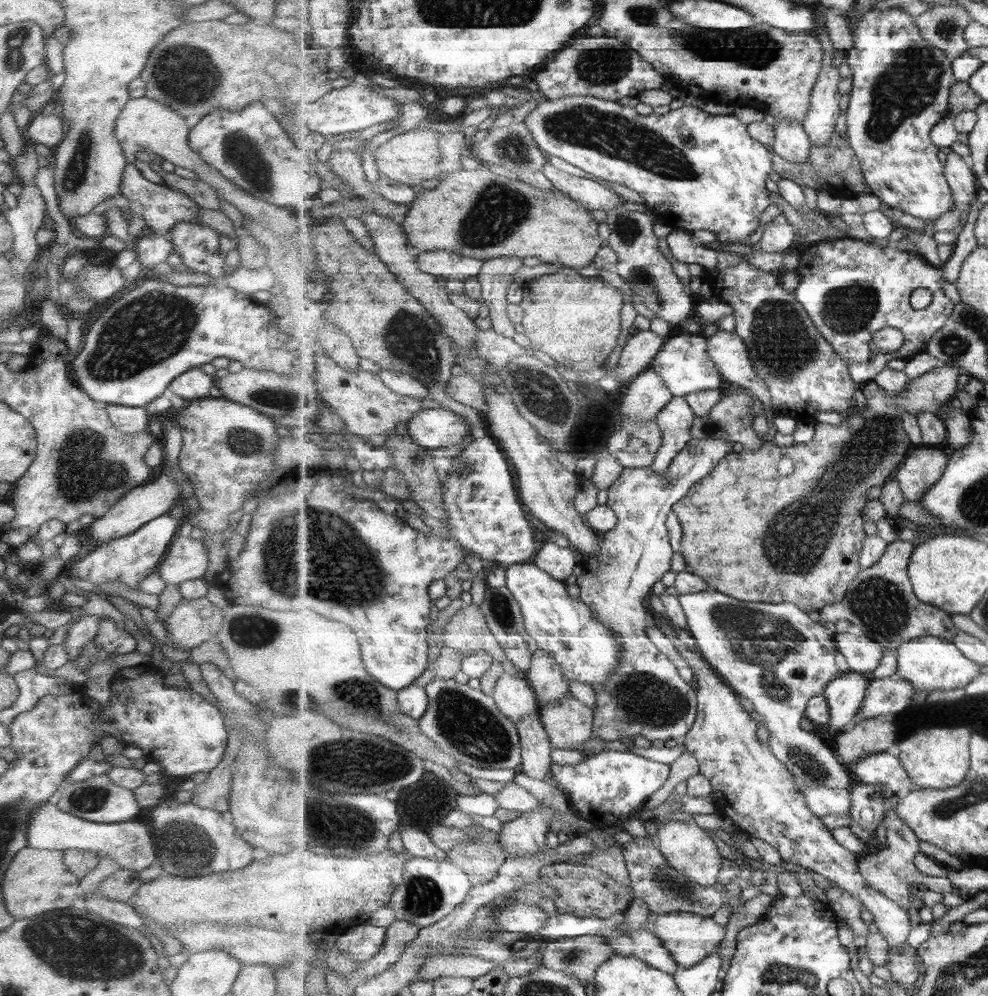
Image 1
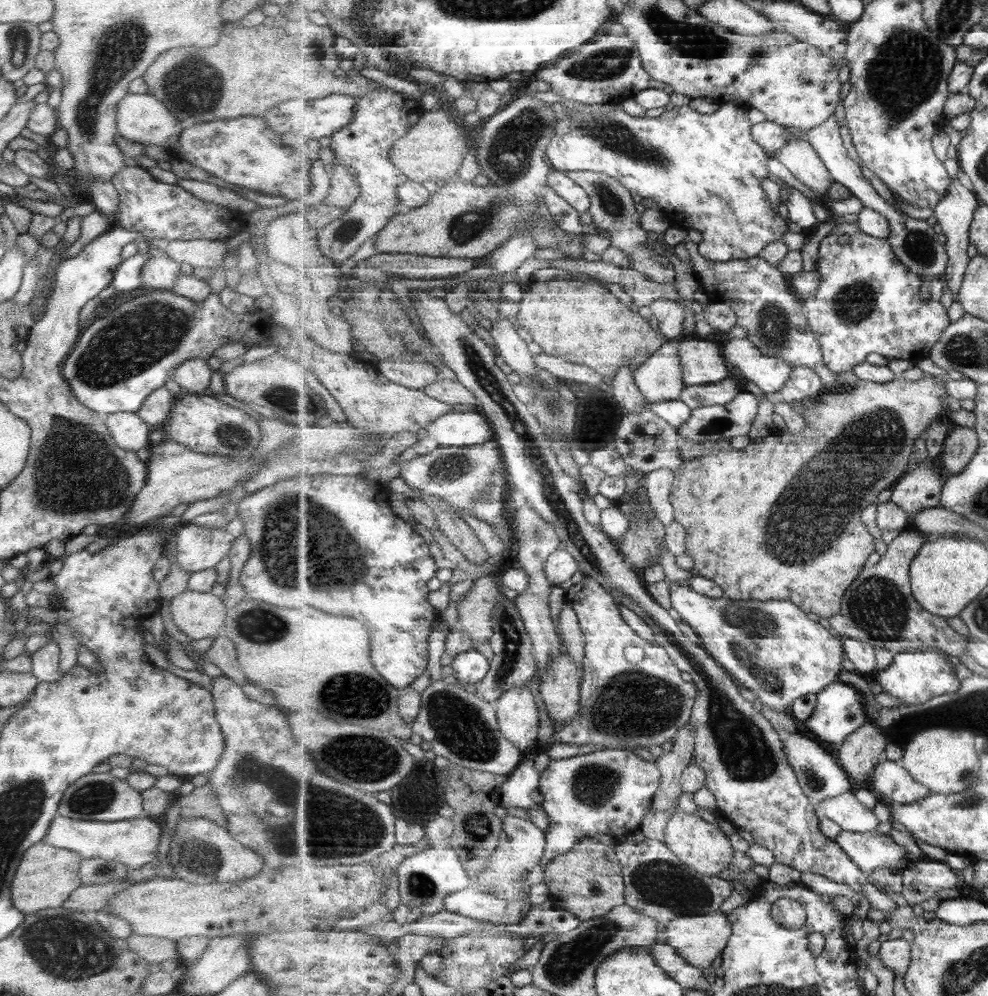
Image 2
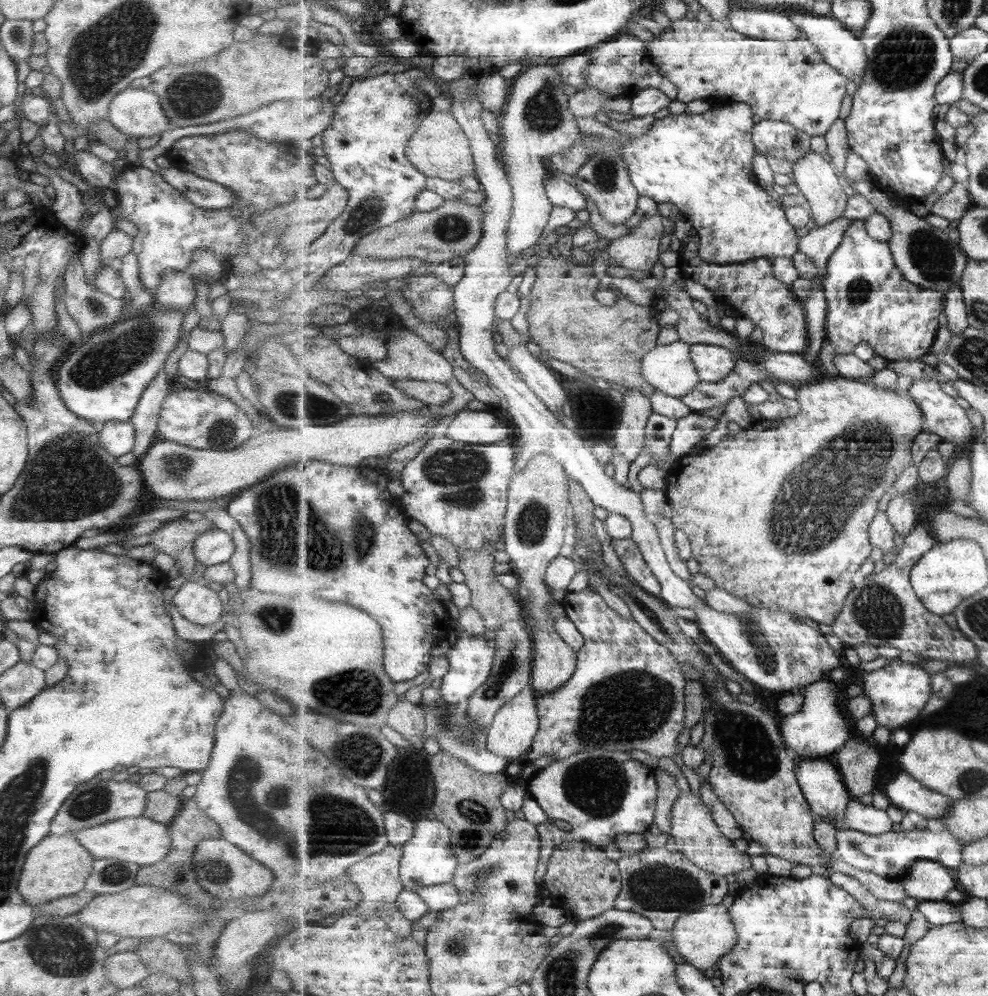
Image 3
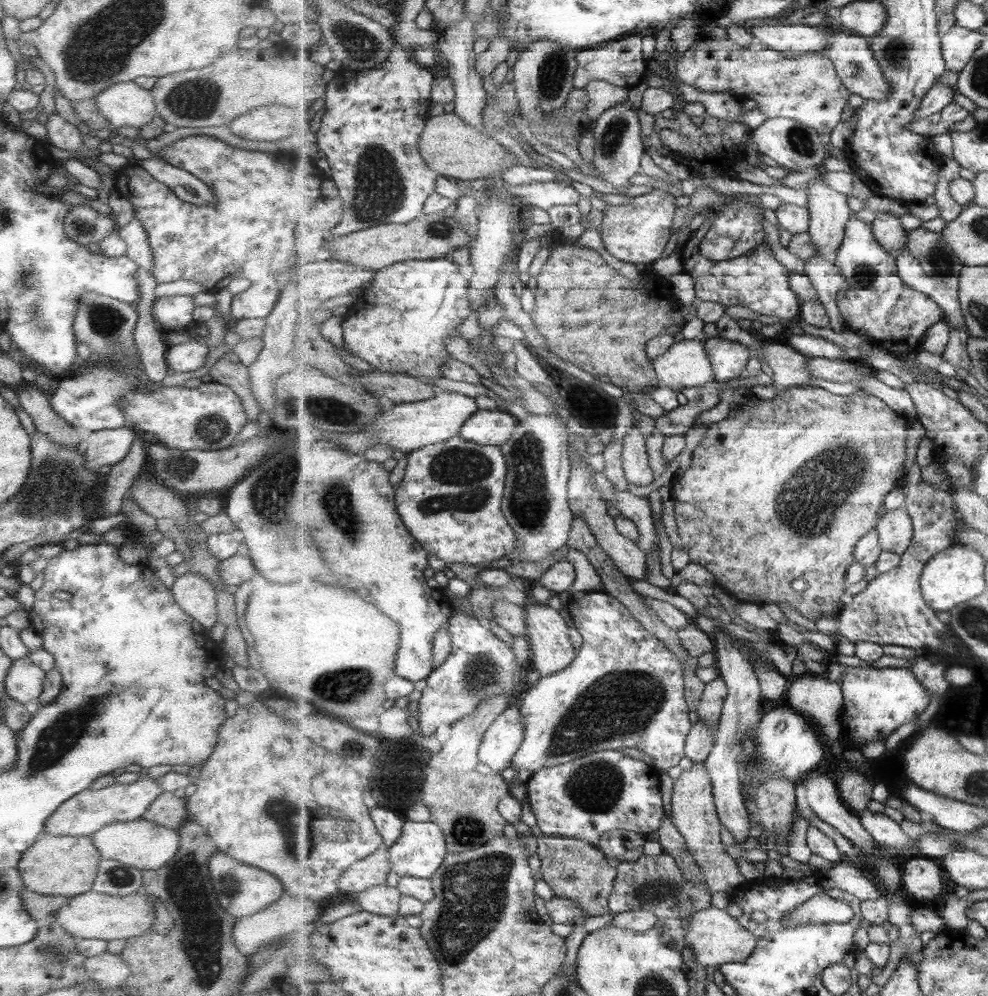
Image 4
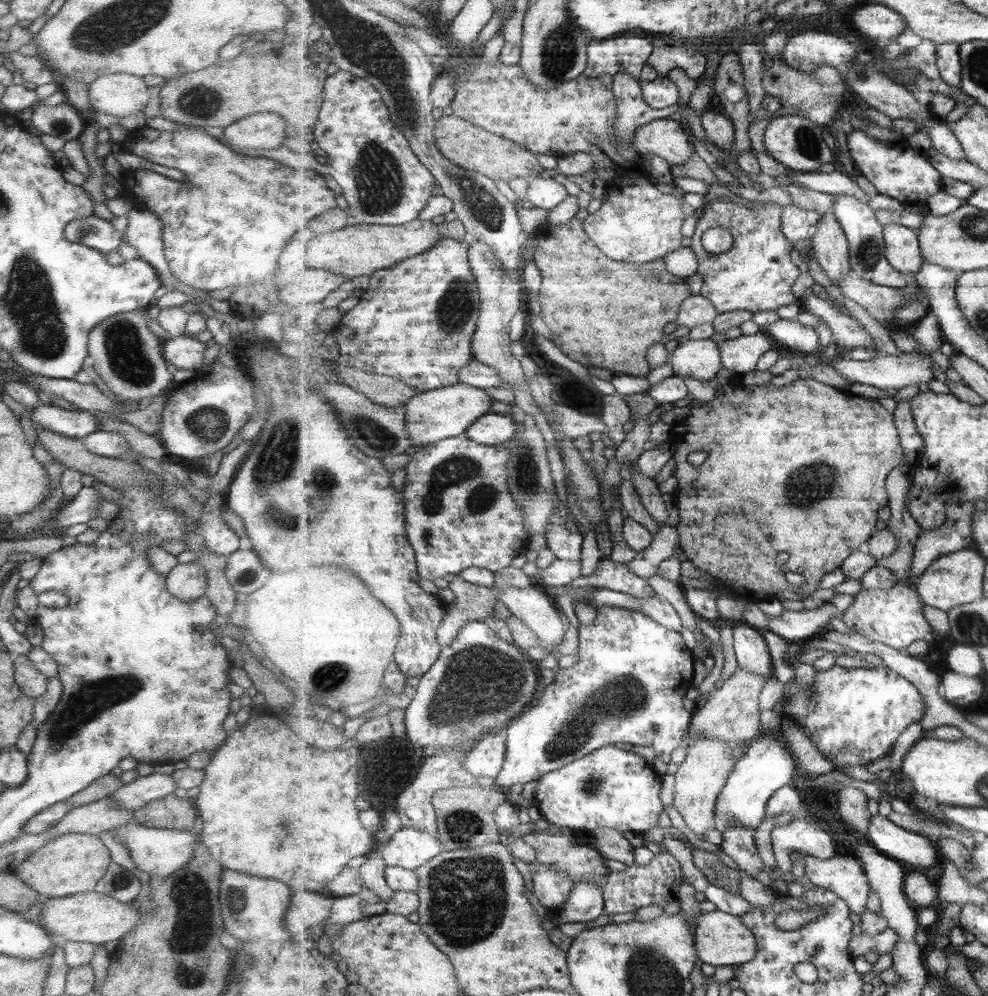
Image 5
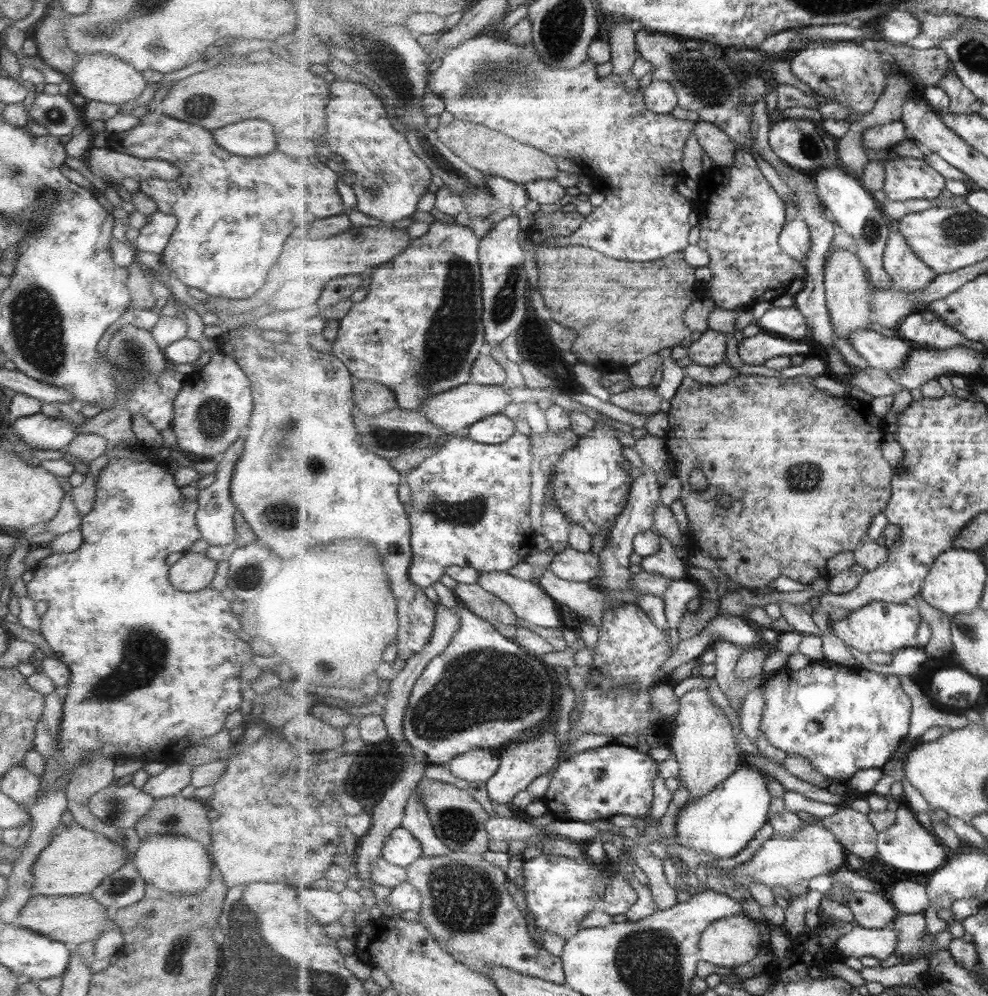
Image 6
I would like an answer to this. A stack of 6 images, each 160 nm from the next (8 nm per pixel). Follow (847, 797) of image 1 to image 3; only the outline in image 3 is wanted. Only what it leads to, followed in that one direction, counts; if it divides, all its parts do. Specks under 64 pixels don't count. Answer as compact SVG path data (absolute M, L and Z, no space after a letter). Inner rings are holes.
M852 798L848 804L843 822L837 822L839 829L864 832L871 836L881 836L893 830L893 819L886 810L863 804L858 798Z

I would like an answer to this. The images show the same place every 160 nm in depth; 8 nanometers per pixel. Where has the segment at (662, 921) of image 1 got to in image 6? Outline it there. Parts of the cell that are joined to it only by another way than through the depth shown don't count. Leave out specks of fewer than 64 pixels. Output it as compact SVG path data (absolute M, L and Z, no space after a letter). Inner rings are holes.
M737 915L726 917L718 922L715 922L707 928L706 933L702 935L702 941L700 942L700 948L702 951L702 960L716 967L737 967L751 960L755 960L755 956L759 954L759 950L763 946L767 946L768 943L761 943L761 932L759 928L755 926L755 922L750 917L744 915Z

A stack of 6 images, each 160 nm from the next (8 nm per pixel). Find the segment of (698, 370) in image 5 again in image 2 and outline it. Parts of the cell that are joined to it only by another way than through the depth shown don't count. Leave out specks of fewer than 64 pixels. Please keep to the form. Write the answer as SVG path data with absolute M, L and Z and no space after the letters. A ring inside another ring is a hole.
M668 340L635 370L635 382L643 391L649 405L666 400L679 400L682 397L686 382L679 349L680 341Z

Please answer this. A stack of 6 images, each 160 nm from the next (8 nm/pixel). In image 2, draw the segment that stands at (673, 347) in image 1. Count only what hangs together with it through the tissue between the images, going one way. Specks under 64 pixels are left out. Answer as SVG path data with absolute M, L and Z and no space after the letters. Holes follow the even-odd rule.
M703 338L681 340L679 356L686 386L715 384L732 376L722 348L715 342Z

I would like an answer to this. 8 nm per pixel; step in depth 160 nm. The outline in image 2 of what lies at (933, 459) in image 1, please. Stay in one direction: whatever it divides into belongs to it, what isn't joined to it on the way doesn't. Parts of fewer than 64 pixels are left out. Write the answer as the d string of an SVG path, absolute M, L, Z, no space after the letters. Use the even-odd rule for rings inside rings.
M930 459L907 472L892 490L892 500L907 513L941 507L941 494L946 474Z

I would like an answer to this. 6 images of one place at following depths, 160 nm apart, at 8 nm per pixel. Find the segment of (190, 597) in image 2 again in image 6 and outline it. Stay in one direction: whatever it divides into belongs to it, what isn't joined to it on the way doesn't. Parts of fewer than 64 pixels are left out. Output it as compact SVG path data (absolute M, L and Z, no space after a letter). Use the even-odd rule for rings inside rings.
M183 552L169 565L167 582L174 590L193 593L209 585L216 571L216 562L196 552Z

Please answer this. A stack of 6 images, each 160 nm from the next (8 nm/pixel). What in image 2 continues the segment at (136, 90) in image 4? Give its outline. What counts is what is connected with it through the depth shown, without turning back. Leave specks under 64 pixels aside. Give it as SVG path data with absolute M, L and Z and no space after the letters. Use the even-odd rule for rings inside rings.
M146 92L143 94L127 93L119 100L116 106L115 126L116 133L129 142L141 146L164 146L166 148L177 140L182 129L179 121L167 111L167 108Z

